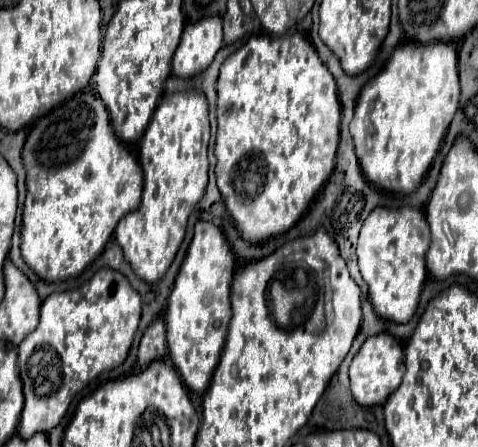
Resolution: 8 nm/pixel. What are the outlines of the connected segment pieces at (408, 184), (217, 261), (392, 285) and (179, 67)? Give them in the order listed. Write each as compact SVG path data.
M408 42L398 46L392 58L388 60L386 68L364 84L364 90L360 92L356 104L356 112L352 120L352 138L364 176L372 184L388 192L396 192L396 194L414 192L422 184L426 172L430 170L442 146L448 124L458 108L458 96L460 96L458 56L452 44L434 42L430 46L418 46L416 42Z
M198 222L166 310L170 358L184 384L198 394L208 388L212 370L220 360L220 346L224 346L224 334L228 332L232 278L234 256L222 232L210 222Z
M408 206L400 208L398 212L388 208L376 208L364 220L356 254L360 274L368 284L370 302L374 304L376 314L398 324L404 324L414 316L426 280L424 256L428 246L430 234L422 210Z
M210 16L188 24L172 60L172 74L192 78L202 74L222 46L222 18Z

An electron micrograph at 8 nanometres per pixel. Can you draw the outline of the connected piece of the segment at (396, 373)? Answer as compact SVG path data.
M376 334L364 342L350 364L350 388L360 406L378 406L400 386L404 376L404 346L390 334Z

